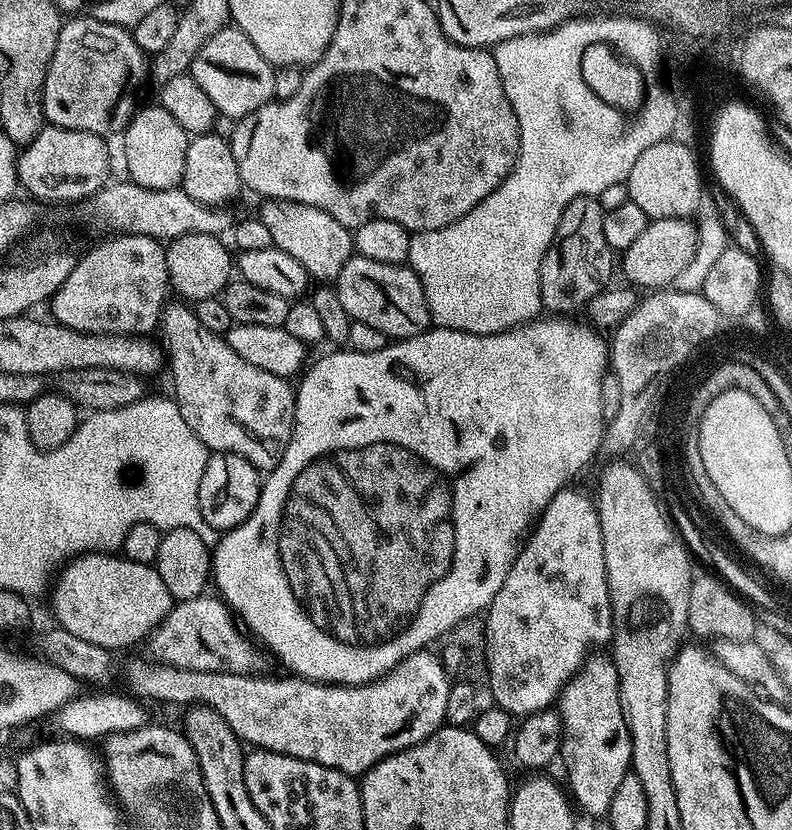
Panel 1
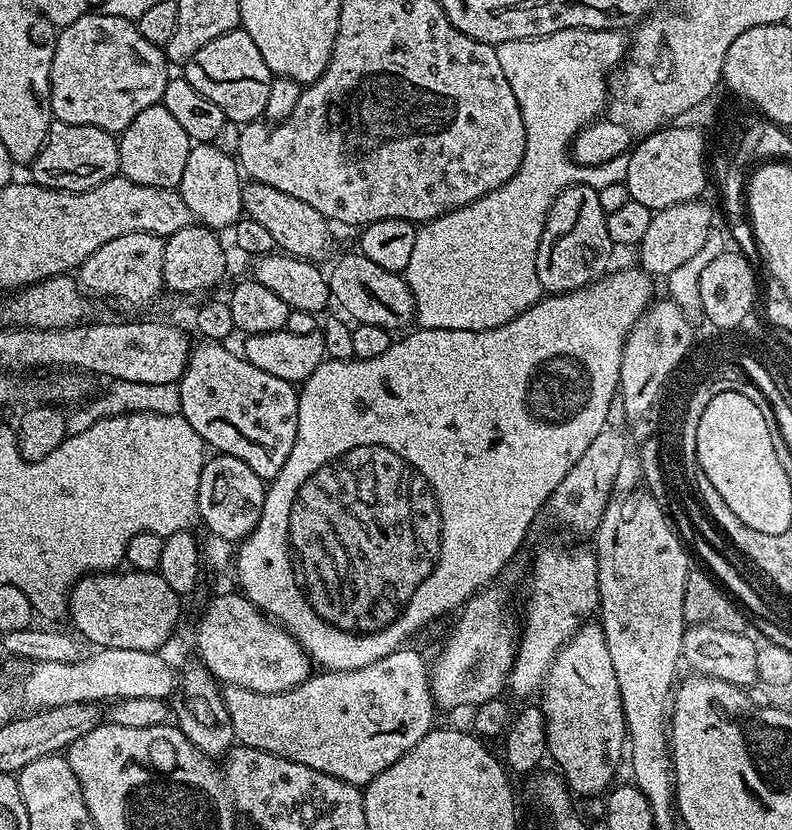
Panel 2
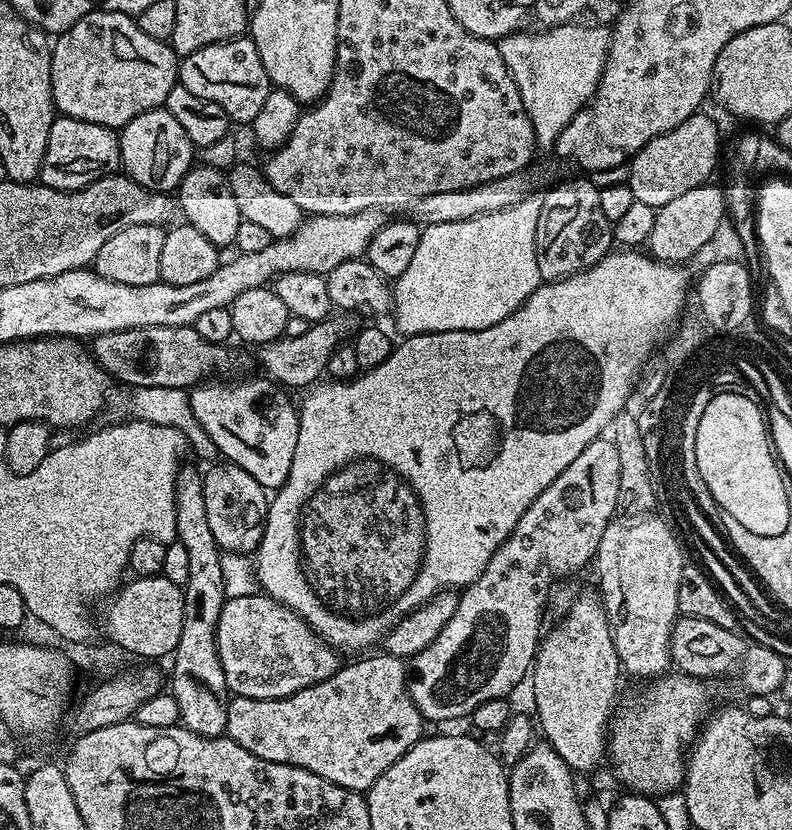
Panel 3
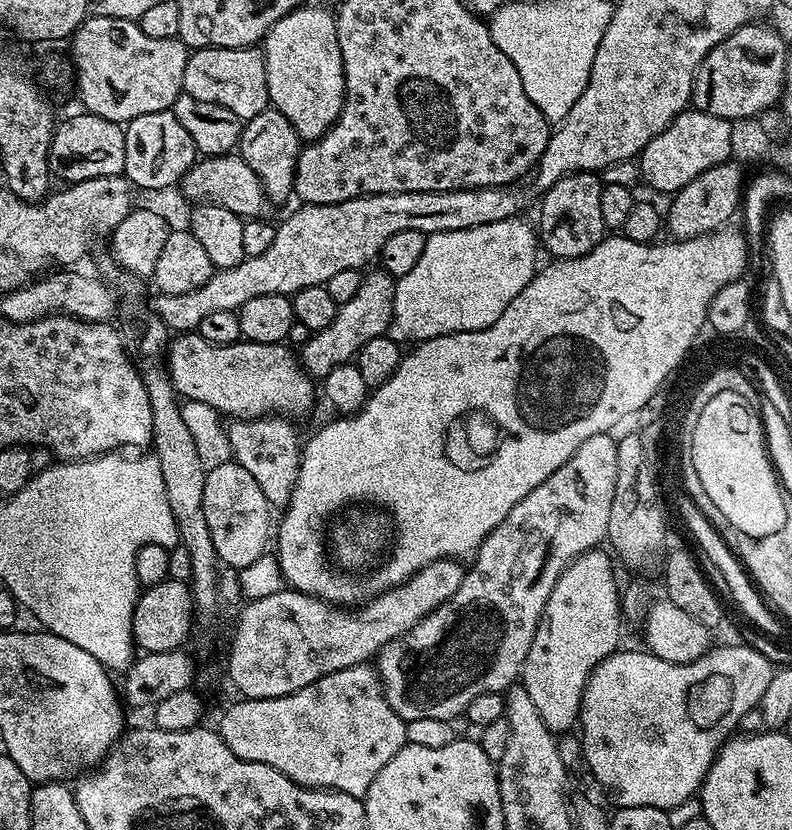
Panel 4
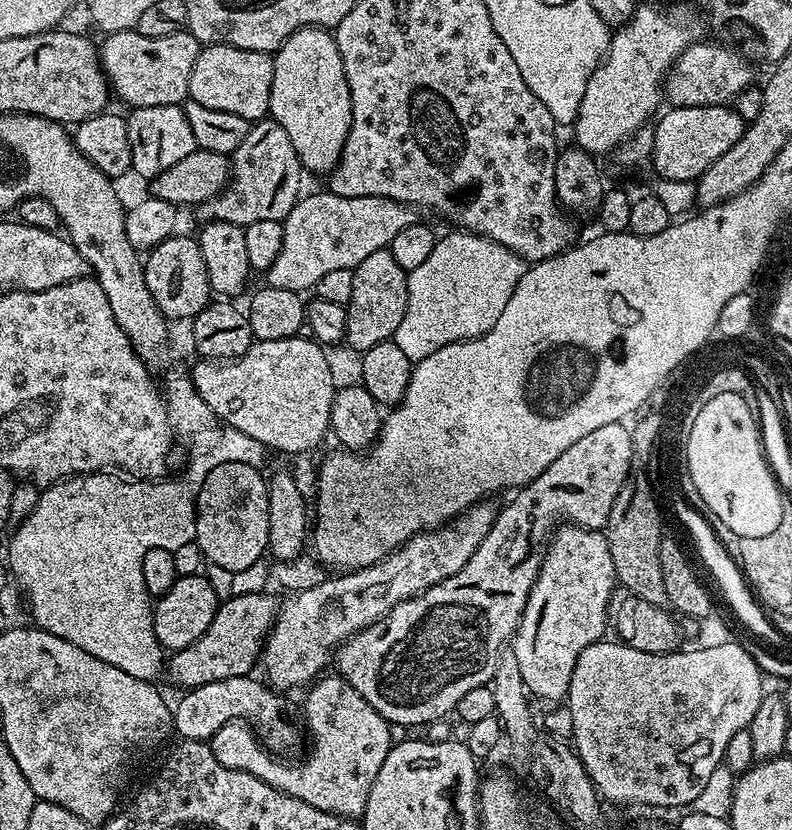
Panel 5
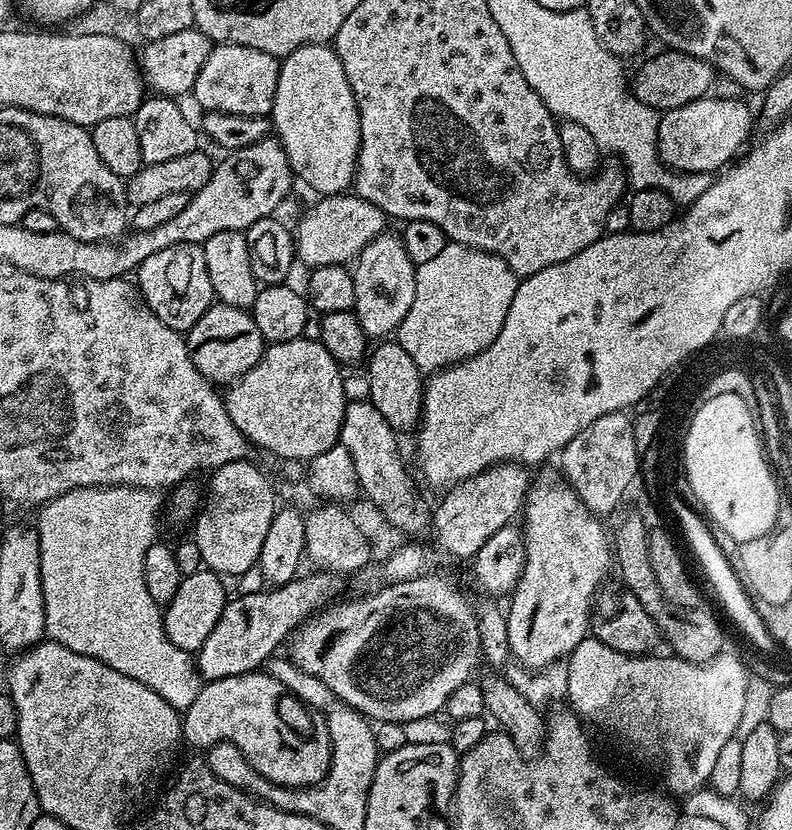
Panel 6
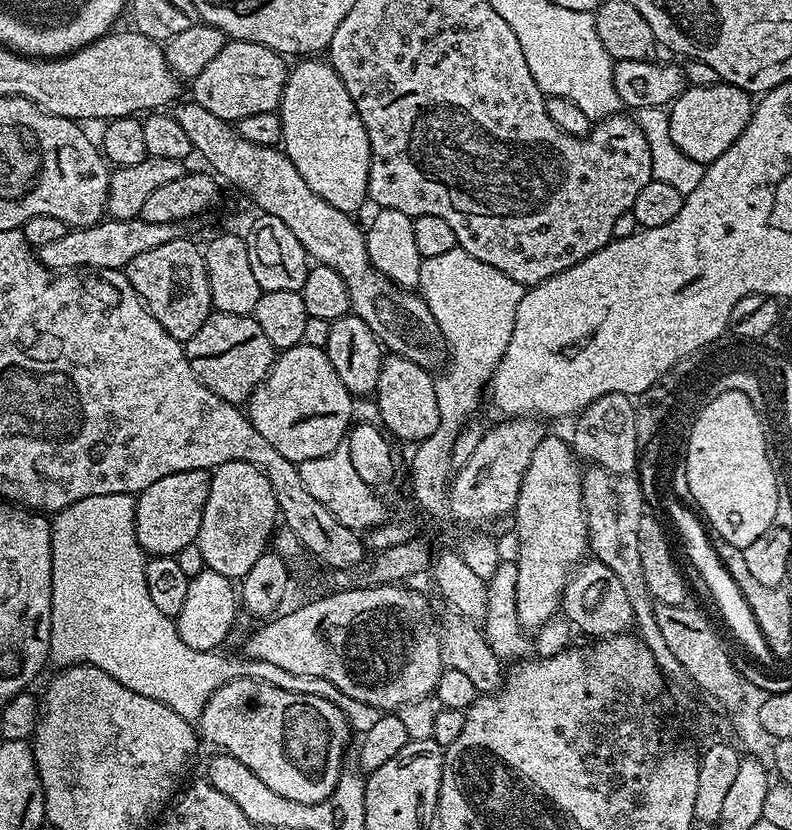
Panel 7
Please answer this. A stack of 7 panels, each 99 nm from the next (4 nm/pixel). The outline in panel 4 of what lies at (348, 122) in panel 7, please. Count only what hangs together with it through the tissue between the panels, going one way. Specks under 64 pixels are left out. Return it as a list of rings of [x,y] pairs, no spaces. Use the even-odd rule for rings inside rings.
[[[301,6],[288,12],[265,34],[262,41],[266,86],[271,107],[276,108],[290,121],[301,141],[311,142],[324,136],[340,116],[344,105],[344,67],[342,50],[338,46],[336,18],[324,8]]]

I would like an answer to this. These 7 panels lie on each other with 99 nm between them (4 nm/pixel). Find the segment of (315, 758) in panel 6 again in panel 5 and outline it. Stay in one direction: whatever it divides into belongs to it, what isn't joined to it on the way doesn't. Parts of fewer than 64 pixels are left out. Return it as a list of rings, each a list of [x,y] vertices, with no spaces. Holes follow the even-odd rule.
[[[251,675],[238,678],[222,678],[222,682],[210,682],[206,686],[187,689],[177,704],[174,704],[174,732],[177,737],[185,740],[211,741],[222,726],[231,720],[247,722],[254,729],[257,737],[262,741],[263,747],[280,758],[292,758],[300,748],[300,732],[284,717],[284,704],[279,700],[277,693],[263,679],[252,680]]]

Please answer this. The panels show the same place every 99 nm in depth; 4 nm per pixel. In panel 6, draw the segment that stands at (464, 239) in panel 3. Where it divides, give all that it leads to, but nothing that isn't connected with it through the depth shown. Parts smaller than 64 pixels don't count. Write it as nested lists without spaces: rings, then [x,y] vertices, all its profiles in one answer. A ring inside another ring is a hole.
[[[449,243],[431,262],[422,262],[416,269],[416,293],[414,306],[406,314],[400,327],[396,329],[395,339],[414,358],[425,374],[435,374],[449,364],[459,364],[486,350],[498,338],[498,330],[506,322],[510,302],[514,302],[518,277],[502,258],[489,252],[480,252],[476,248],[467,248],[464,244]]]

